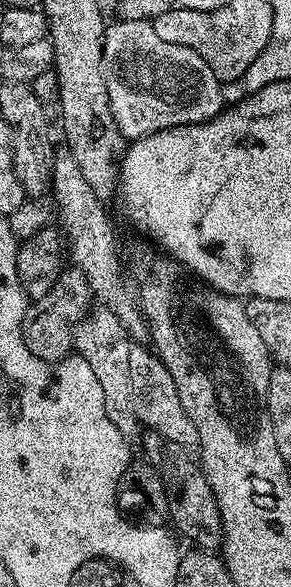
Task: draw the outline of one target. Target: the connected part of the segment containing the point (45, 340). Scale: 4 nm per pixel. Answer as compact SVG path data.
M78 270L64 271L53 290L49 290L49 294L34 301L27 309L27 317L23 319L23 337L27 340L27 349L48 362L59 360L68 352L70 354L77 325L87 315L92 304L93 293L83 273Z

